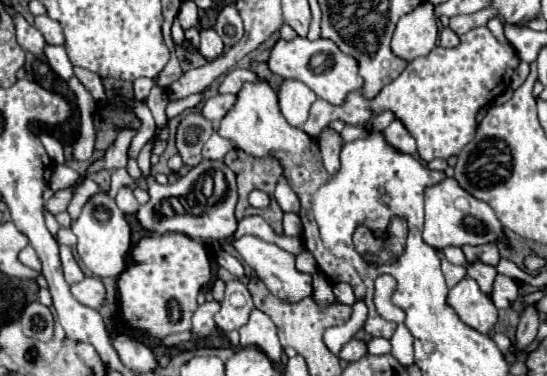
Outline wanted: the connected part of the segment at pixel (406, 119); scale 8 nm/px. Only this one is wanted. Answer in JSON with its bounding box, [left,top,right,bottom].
[304,26,520,162]

